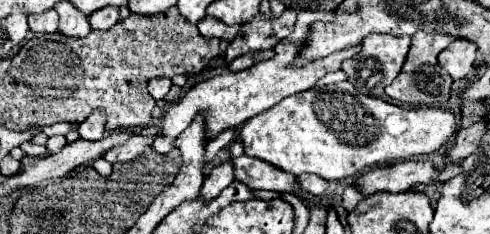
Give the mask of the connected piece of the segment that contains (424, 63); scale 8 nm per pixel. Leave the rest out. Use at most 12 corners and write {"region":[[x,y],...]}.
{"region":[[416,31],[386,95],[444,105],[452,77],[438,65],[454,35]]}

